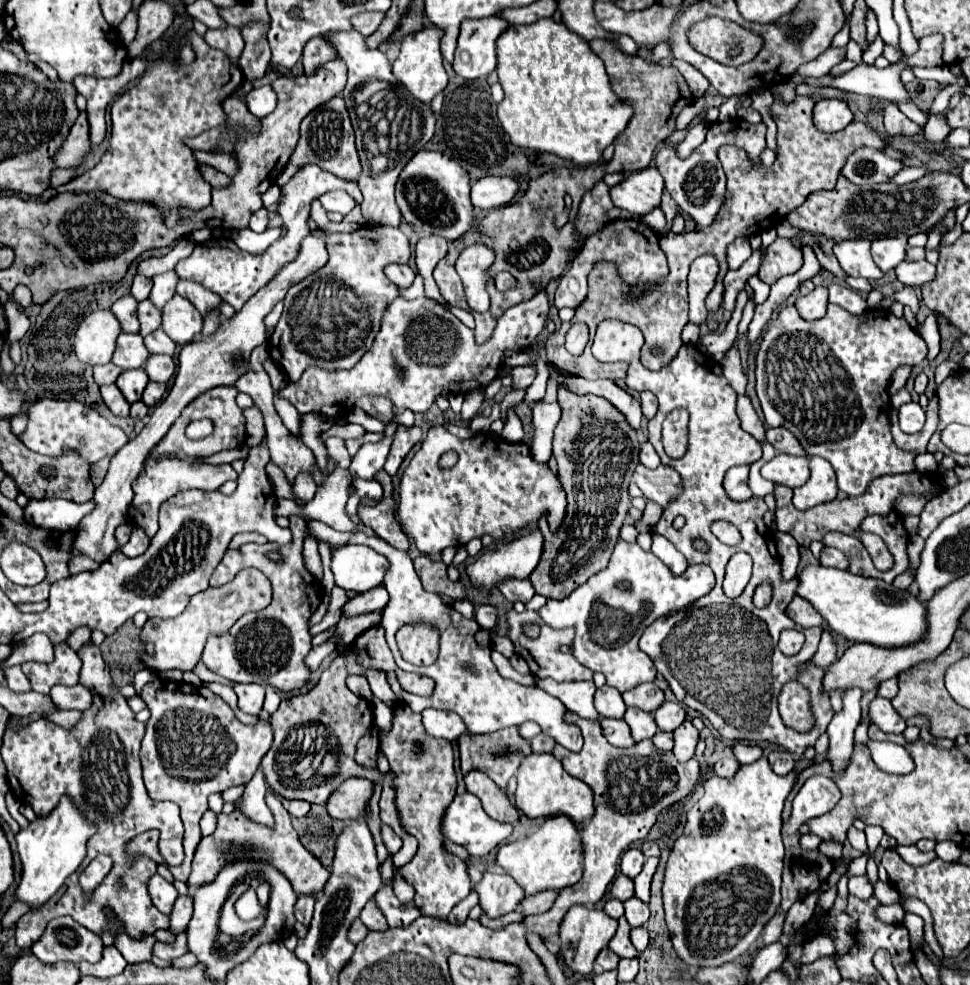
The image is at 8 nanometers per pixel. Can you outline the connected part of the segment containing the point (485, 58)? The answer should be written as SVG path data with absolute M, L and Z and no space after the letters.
M500 17L464 21L454 57L454 71L464 79L482 79L496 69L496 39L508 27Z

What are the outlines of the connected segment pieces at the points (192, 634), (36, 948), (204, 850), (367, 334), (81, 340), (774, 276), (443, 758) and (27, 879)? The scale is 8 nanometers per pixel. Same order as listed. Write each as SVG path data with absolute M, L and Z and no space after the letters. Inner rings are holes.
M242 569L234 578L234 581L222 585L222 587L208 587L206 591L196 593L188 607L174 619L148 619L142 629L142 641L154 643L156 655L150 659L150 655L142 655L144 663L152 671L166 671L166 669L180 669L180 671L192 671L196 663L202 657L204 643L208 639L208 633L216 631L222 633L224 629L230 629L244 613L262 611L266 605L270 605L272 587L264 573L258 569Z
M72 917L52 919L42 937L32 945L32 953L42 963L96 963L102 957L102 949L102 939L76 923Z
M270 791L266 801L268 801L268 807L272 809L272 813L276 817L276 827L274 829L260 829L260 825L252 825L250 821L244 821L244 817L240 817L240 813L236 813L236 811L230 813L230 815L218 813L216 831L212 835L208 835L208 837L203 837L200 845L198 845L198 851L195 851L187 885L200 887L204 883L212 882L219 873L220 867L226 865L228 860L236 859L237 855L239 856L244 849L254 849L254 854L258 858L272 861L272 865L276 865L276 869L280 869L288 877L288 881L292 883L292 887L294 887L294 891L298 895L304 895L304 893L314 895L316 891L324 889L324 883L330 877L328 869L320 867L320 863L316 863L316 857L312 857L312 853L308 853L300 845L300 841L296 837L296 831L294 831L294 827L290 823L290 815L282 807L280 797L276 797Z
M366 225L354 233L326 233L322 229L316 233L328 241L328 265L286 293L284 313L270 339L270 357L284 367L292 383L300 379L308 365L352 369L362 359L380 329L384 305L398 295L398 287L384 275L384 267L410 259L410 243L394 227ZM312 337L318 337L322 349L312 349Z
M108 309L86 315L76 331L74 341L74 351L78 359L92 367L110 363L120 331L120 321Z
M776 239L764 255L764 261L760 265L758 277L768 283L774 285L780 277L784 275L792 275L802 267L802 251L790 241L790 239Z
M400 701L392 707L392 727L380 735L380 751L388 759L394 773L392 789L396 791L396 809L402 829L418 839L418 853L406 863L400 873L416 889L414 903L428 917L446 919L454 905L458 905L472 889L466 873L466 863L444 849L442 819L456 795L454 751L452 743L436 739L426 733L422 717Z
M64 795L56 809L46 817L36 817L26 829L16 833L18 853L22 859L22 881L16 889L16 899L26 901L32 909L46 903L66 881L66 877L80 867L86 857L86 843L96 833L96 825L76 807L76 803Z

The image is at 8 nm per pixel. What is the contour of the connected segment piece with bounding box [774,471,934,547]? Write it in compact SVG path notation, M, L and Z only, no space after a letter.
M904 473L904 475L882 475L876 477L874 481L870 481L870 485L866 487L866 491L858 497L846 497L846 499L834 499L822 505L816 505L812 509L800 511L792 505L792 489L784 487L784 485L776 485L774 487L774 495L776 495L776 523L778 523L778 531L792 535L798 545L802 547L810 547L812 541L822 541L824 533L828 531L840 531L840 533L848 533L854 535L860 531L860 523L866 515L872 513L880 513L880 515L888 515L890 509L894 509L892 499L900 497L900 495L908 495L908 493L926 493L934 483L934 477L926 477L920 473Z

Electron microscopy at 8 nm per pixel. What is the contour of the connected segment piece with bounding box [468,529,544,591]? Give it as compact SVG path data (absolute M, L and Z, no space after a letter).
M534 529L518 539L512 539L512 541L498 541L490 547L490 551L484 551L482 557L468 567L468 575L470 575L470 581L480 587L480 589L492 589L496 587L500 581L504 581L504 577L522 577L522 579L528 579L532 569L536 569L538 561L540 561L540 555L542 555L542 545L544 545L544 537L540 533L540 529Z

